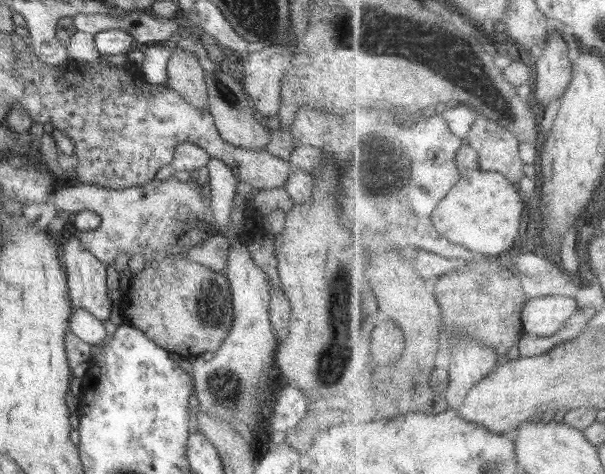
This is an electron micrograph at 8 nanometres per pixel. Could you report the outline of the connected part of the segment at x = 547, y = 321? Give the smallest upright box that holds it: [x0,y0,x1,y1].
[523,297,578,337]

